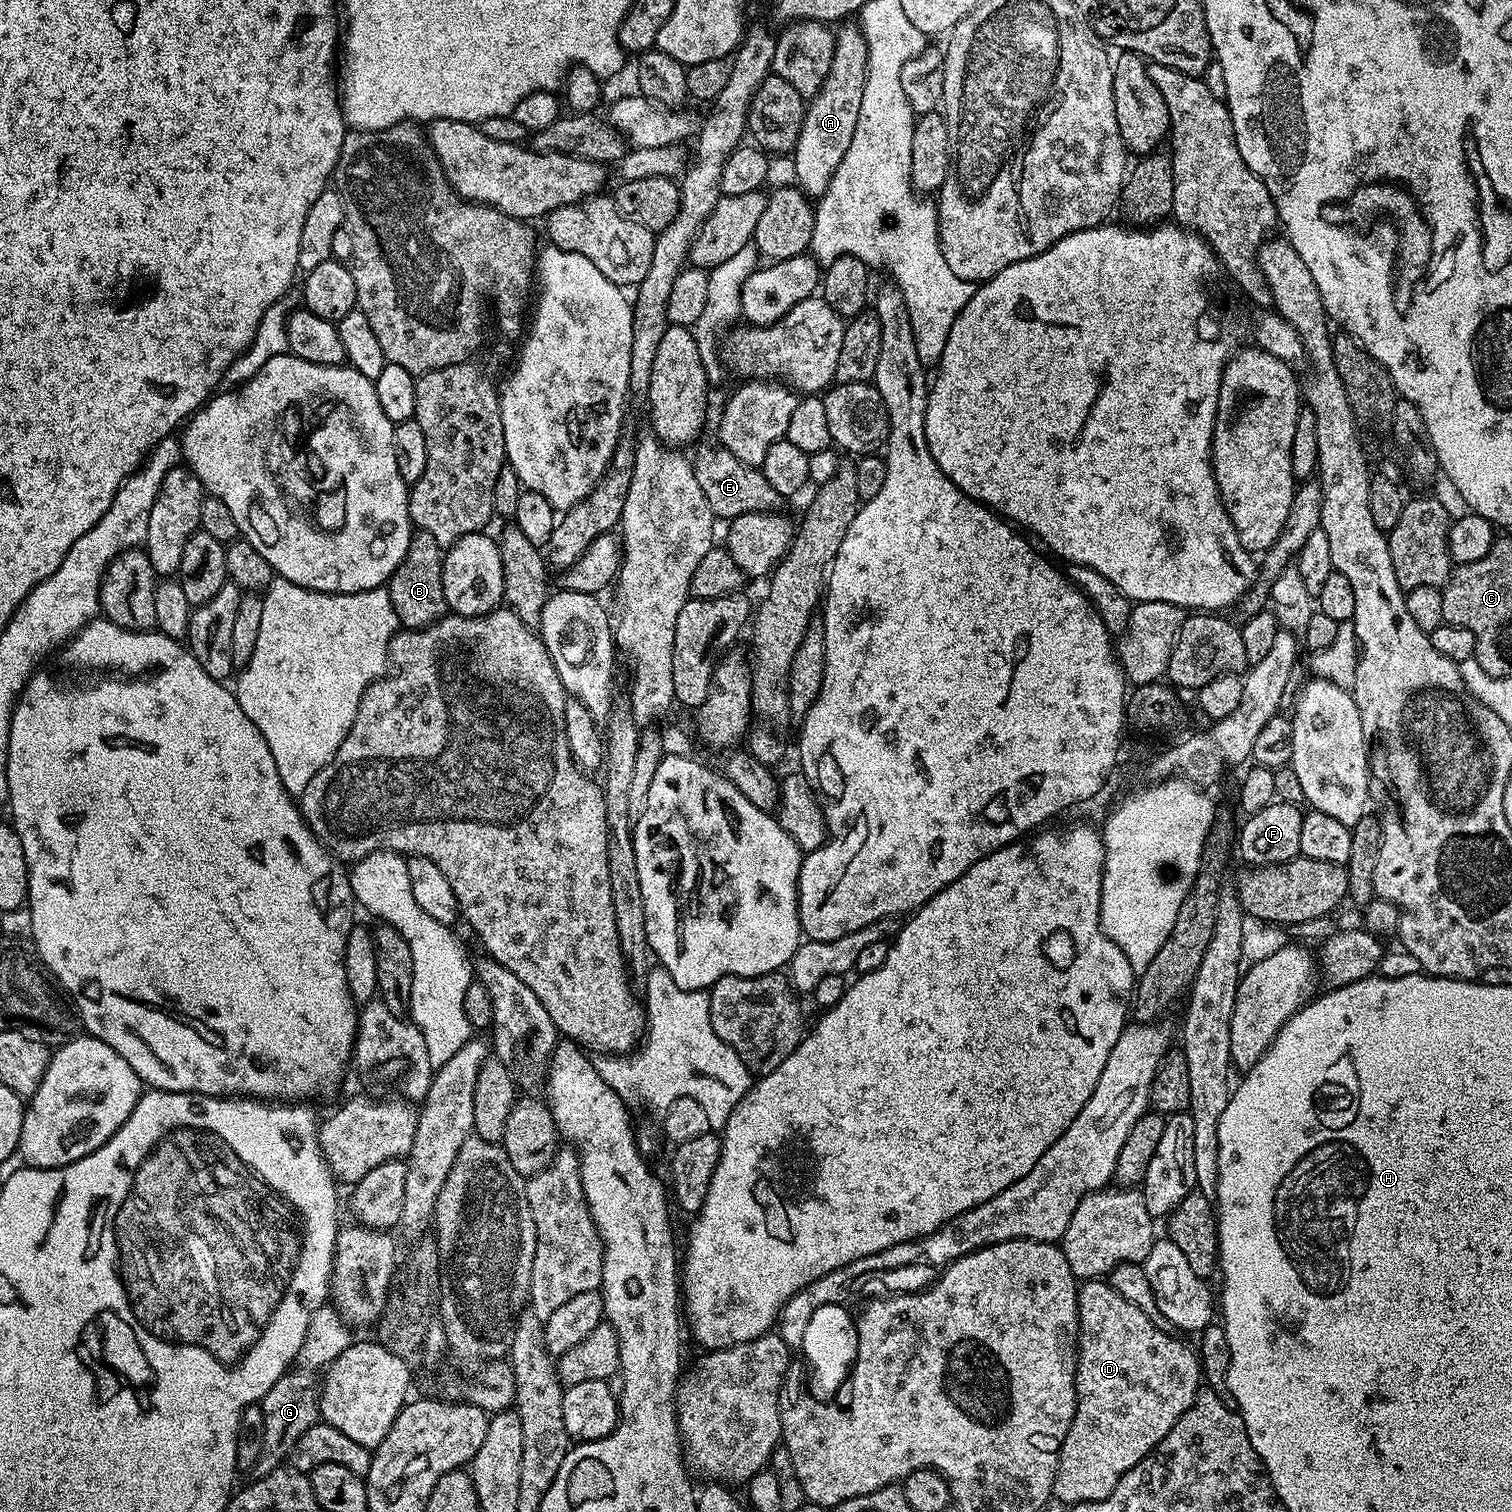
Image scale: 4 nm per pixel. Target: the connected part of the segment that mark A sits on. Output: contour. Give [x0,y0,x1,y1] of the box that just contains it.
[791,27,868,198]

